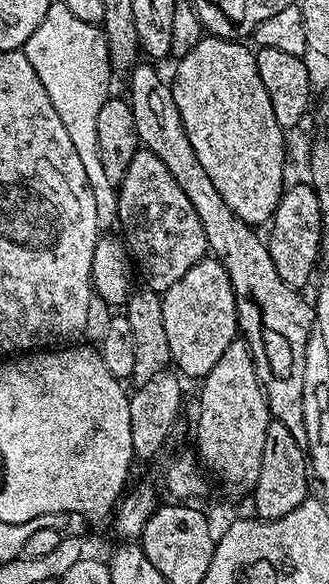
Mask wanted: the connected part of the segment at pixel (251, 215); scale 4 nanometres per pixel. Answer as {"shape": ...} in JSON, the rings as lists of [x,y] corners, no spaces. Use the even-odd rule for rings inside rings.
{"shape":[[[219,37],[201,38],[190,53],[179,60],[176,67],[176,80],[171,80],[174,105],[182,117],[186,137],[198,157],[198,165],[206,169],[206,177],[218,191],[222,201],[243,223],[257,225],[267,224],[271,220],[280,194],[284,192],[284,135],[285,128],[278,125],[274,117],[274,105],[270,105],[270,93],[258,77],[256,56],[251,46],[243,47],[243,42]]]}

